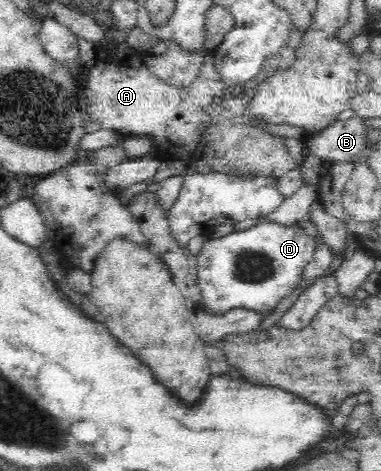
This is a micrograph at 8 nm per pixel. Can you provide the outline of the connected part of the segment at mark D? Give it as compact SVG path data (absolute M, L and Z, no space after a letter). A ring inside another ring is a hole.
M273 222L259 223L255 227L232 232L221 238L209 238L196 255L198 262L197 284L205 296L209 313L221 315L229 310L245 308L263 312L265 315L271 314L281 299L292 293L293 289L299 285L301 273L313 259L315 251L317 251L317 243L303 227L283 226Z

